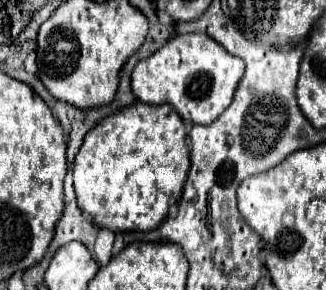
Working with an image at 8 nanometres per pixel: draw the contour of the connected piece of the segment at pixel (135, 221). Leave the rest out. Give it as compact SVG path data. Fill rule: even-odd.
M142 101L124 107L122 111L106 117L84 137L74 161L74 189L78 207L98 227L118 231L152 231L168 215L170 207L178 203L190 167L190 153L186 145L186 131L180 115L168 105L146 105Z

